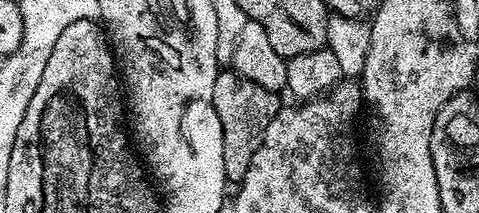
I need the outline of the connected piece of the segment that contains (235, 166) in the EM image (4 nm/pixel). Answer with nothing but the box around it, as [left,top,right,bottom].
[214,70,281,182]

